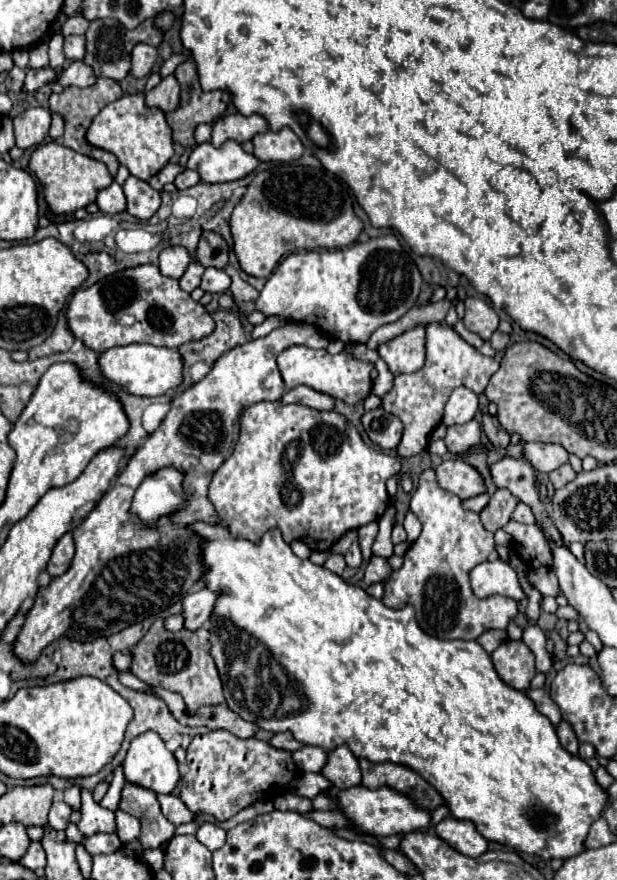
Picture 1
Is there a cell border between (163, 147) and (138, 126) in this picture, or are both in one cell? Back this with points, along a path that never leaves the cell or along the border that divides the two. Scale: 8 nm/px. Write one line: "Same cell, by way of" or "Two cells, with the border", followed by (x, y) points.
Same cell, by way of (147, 139)

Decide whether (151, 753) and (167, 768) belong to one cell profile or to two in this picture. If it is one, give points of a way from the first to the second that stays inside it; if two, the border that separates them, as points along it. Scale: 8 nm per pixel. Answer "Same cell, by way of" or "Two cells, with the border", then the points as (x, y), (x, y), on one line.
Same cell, by way of (158, 762)

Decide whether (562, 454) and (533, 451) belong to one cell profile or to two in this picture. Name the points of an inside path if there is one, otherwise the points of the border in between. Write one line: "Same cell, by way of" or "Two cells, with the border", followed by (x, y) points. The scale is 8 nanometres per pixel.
Same cell, by way of (535, 452)

